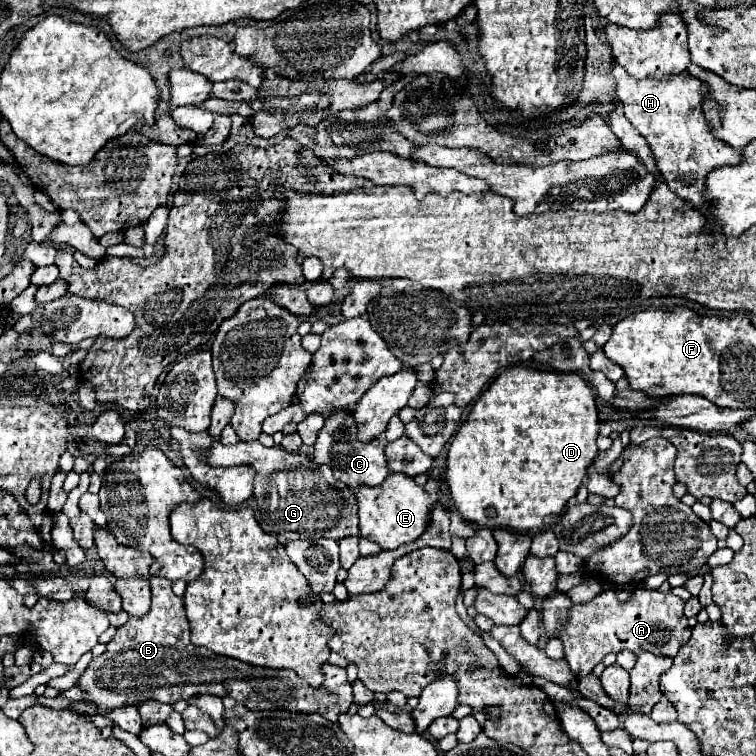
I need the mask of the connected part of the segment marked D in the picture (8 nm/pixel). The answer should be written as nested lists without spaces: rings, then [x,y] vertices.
[[[521,365],[507,367],[489,387],[487,391],[479,397],[479,401],[473,405],[467,421],[459,427],[455,439],[449,445],[449,455],[447,455],[447,483],[451,485],[451,495],[455,501],[457,511],[477,527],[489,527],[489,529],[513,529],[513,531],[543,531],[549,523],[551,517],[559,515],[561,509],[567,505],[571,497],[577,495],[583,477],[587,475],[589,465],[595,461],[599,447],[597,447],[597,437],[599,437],[599,419],[597,419],[597,405],[595,405],[595,393],[589,387],[589,383],[579,377],[577,373],[555,373],[555,371],[539,371],[539,369],[527,369]]]

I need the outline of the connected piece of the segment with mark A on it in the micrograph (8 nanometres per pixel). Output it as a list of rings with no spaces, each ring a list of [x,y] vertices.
[[[635,587],[625,603],[615,597],[615,591],[603,591],[591,601],[573,603],[567,623],[555,633],[555,637],[563,641],[565,661],[571,665],[571,671],[583,677],[589,675],[607,653],[619,653],[623,649],[633,651],[635,655],[649,651],[661,657],[675,657],[689,641],[691,627],[683,615],[683,599],[673,593]]]

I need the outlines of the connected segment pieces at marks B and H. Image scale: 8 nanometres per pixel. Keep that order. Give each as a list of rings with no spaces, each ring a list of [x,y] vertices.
[[[153,577],[151,593],[151,613],[141,619],[131,617],[127,625],[119,627],[113,639],[107,643],[105,653],[95,657],[79,679],[79,687],[87,691],[85,701],[95,703],[101,711],[123,705],[139,705],[149,699],[175,703],[201,693],[233,697],[237,703],[243,703],[253,711],[285,709],[295,713],[319,713],[333,723],[337,723],[341,713],[349,711],[353,703],[353,689],[347,681],[345,669],[333,667],[329,663],[323,665],[327,687],[313,689],[293,671],[253,667],[243,661],[215,655],[213,651],[195,647],[191,643],[183,599],[171,591],[169,579]]]
[[[621,65],[611,69],[617,83],[617,99],[623,103],[627,121],[647,139],[653,155],[657,157],[657,169],[663,173],[665,183],[681,199],[695,203],[697,209],[705,207],[705,177],[711,169],[721,165],[737,165],[741,153],[735,153],[727,143],[713,137],[707,129],[707,119],[701,109],[703,83],[693,79],[687,71],[679,75],[663,77],[631,77]]]

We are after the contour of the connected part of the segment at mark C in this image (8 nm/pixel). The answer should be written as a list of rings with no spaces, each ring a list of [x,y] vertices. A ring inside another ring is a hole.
[[[333,413],[329,419],[325,419],[325,427],[319,431],[319,437],[313,449],[315,449],[313,461],[329,465],[333,469],[333,477],[337,481],[343,481],[343,485],[347,485],[351,491],[355,491],[361,485],[367,485],[367,487],[381,485],[389,475],[385,455],[383,455],[385,445],[379,439],[371,443],[361,443],[355,433],[353,415],[349,413]]]

